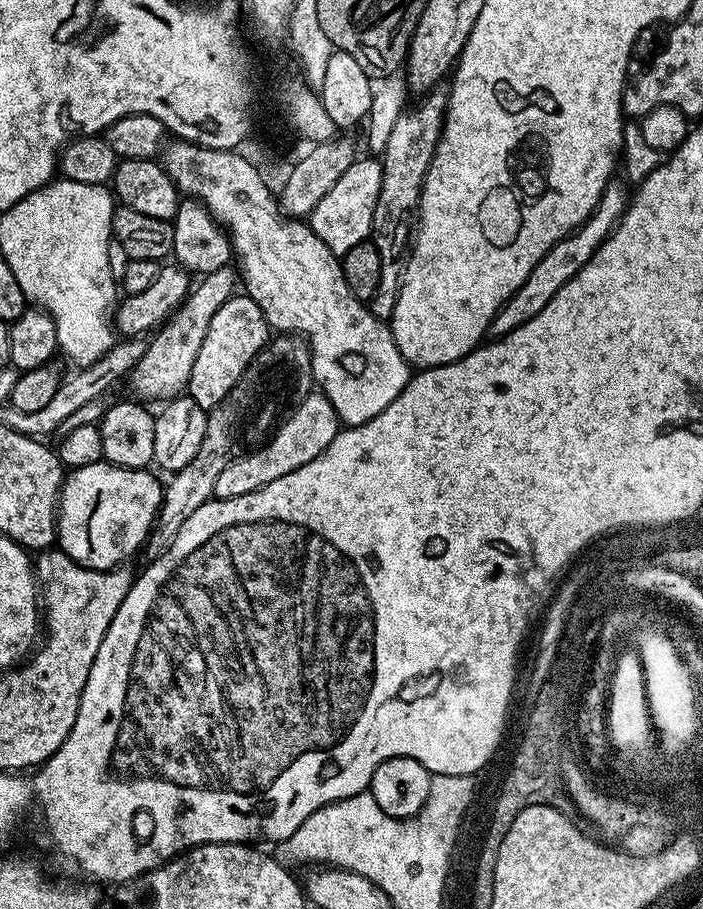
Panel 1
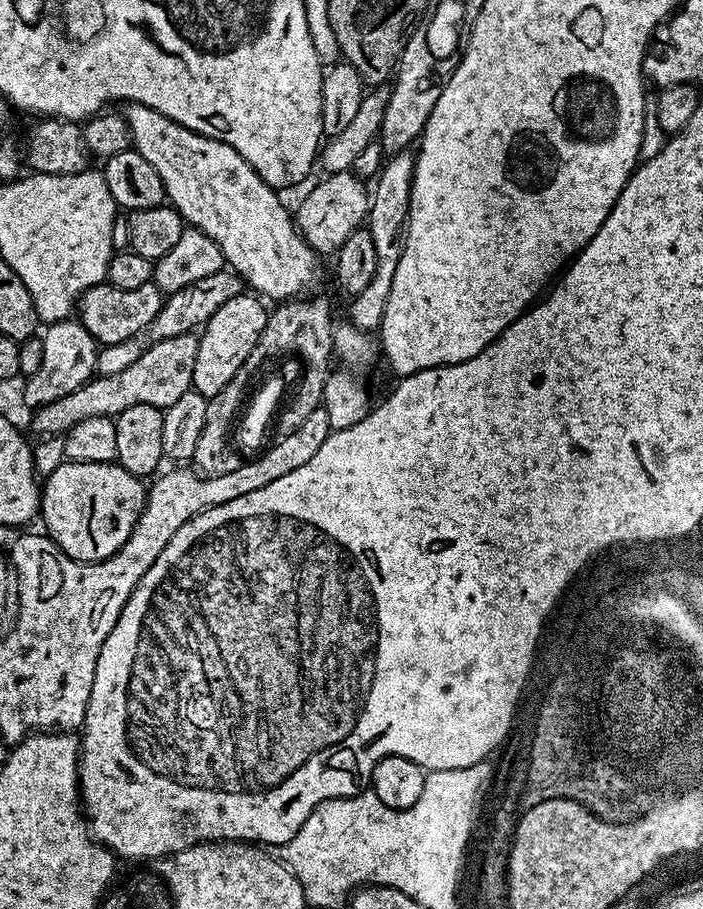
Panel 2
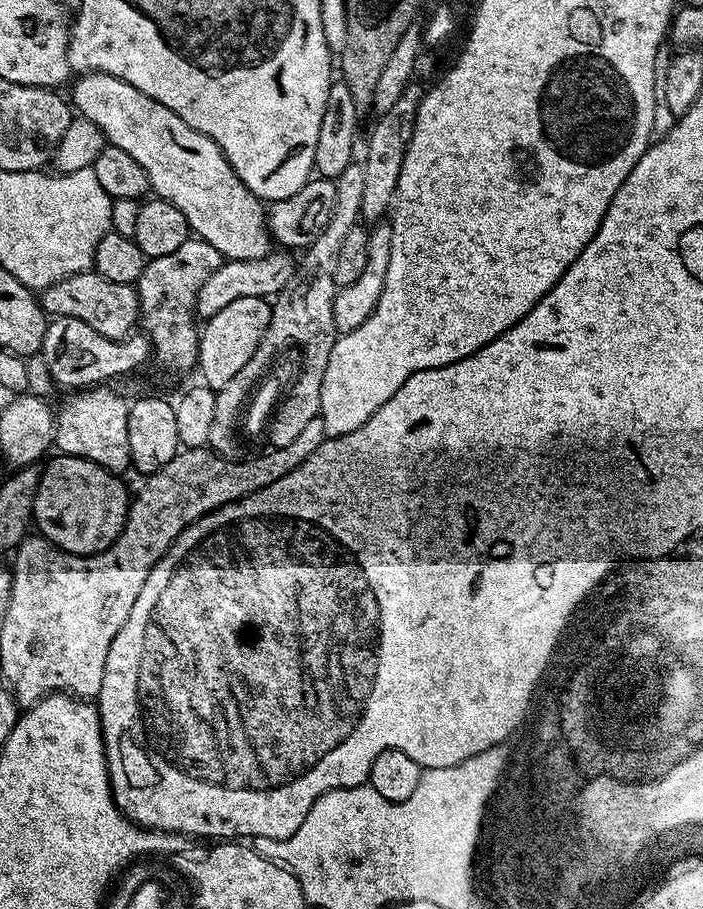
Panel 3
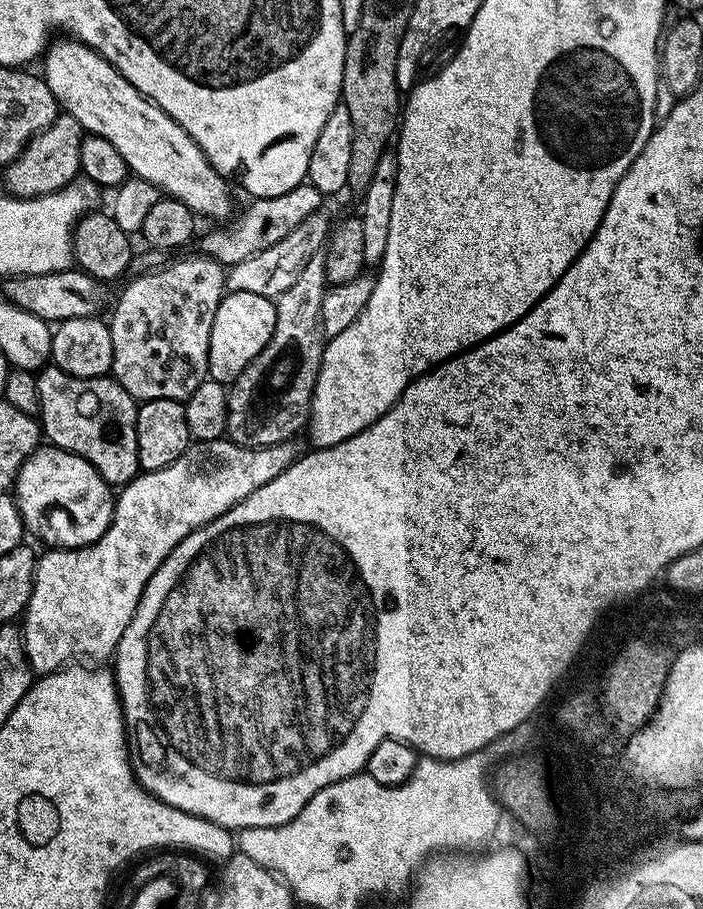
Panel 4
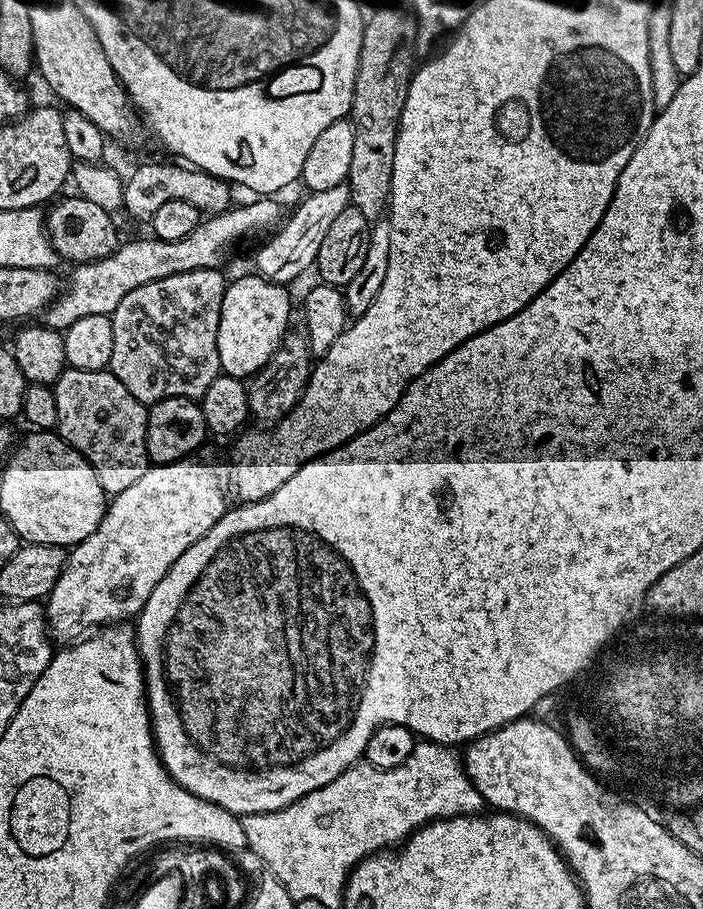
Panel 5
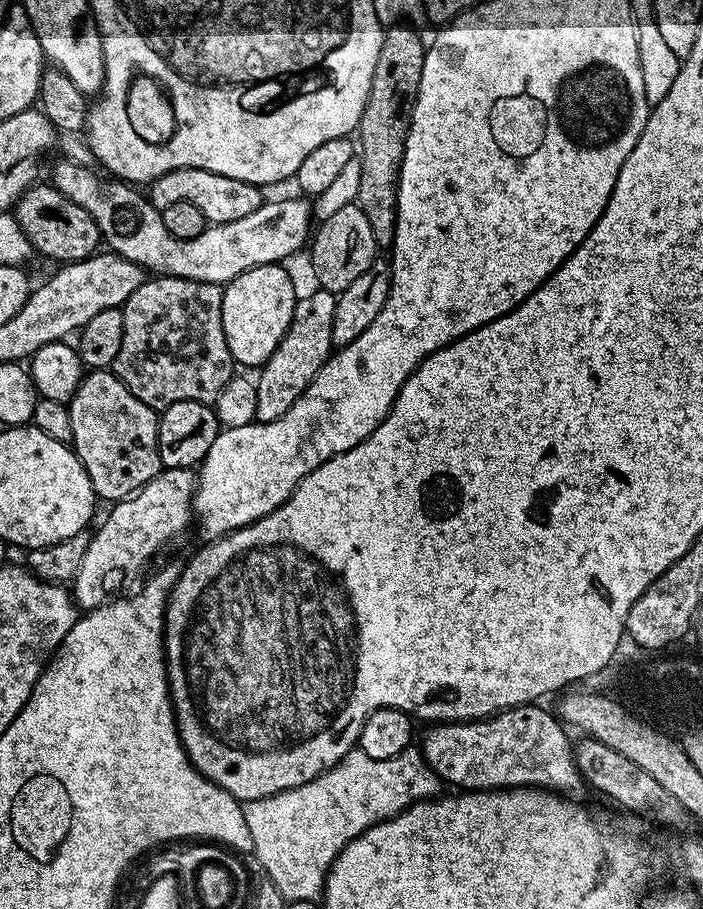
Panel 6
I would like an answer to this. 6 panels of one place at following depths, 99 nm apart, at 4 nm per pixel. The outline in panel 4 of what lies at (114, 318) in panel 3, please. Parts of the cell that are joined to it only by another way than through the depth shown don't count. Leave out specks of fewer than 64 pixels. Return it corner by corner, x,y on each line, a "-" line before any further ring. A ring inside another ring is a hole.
75,267
67,268
65,272
50,274
30,274
29,276
14,276
3,281
3,299
9,300
14,306
34,314
49,322
99,317
104,308
104,299
108,292
101,281
93,278
88,272
82,272

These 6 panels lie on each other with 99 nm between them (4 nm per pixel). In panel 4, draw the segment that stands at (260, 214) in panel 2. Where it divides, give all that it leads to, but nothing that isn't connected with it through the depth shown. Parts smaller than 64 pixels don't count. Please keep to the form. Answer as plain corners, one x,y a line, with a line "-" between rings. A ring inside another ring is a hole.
75,38
64,39
68,40
60,40
49,46
42,69
43,78
50,86
50,94
54,94
57,105
67,115
78,118
85,133
106,138
106,142
110,142
110,146
114,146
114,150
118,150
118,154
126,158
126,166
133,177
150,182
156,185
161,193
182,201
186,206
190,206
190,210
196,213
197,217
209,216
210,219
216,220
212,222
227,221
233,215
232,200
228,197
229,181
214,170
214,166
204,157
194,138
190,138
186,130
182,130
182,126
178,126
178,122
174,122
174,118
165,114
153,100
142,95
128,81
128,77
122,75
105,56
95,52
91,44
83,44

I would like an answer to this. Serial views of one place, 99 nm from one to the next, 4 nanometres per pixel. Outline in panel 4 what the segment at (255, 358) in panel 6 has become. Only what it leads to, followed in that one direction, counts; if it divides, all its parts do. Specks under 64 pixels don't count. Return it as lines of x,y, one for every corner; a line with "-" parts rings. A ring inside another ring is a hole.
228,292
220,300
218,314
214,314
214,326
210,330
210,354
208,375
218,383
229,386
257,358
270,342
276,325
277,301
271,296

